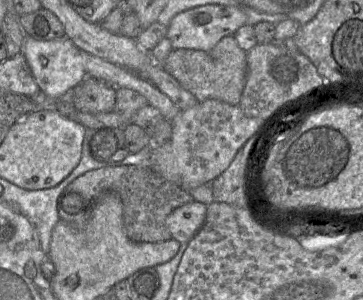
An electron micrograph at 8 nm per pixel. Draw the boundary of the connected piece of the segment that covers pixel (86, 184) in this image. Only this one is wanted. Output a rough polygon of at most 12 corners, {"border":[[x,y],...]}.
{"border":[[148,166],[89,171],[58,199],[82,228],[99,197],[121,199],[133,242],[172,239],[167,217],[194,201]]}

